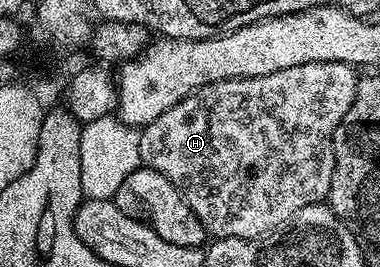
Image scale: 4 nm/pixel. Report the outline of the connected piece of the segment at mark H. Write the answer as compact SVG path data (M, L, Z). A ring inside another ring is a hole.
M313 62L312 64L284 68L284 72L272 72L268 76L225 78L219 82L201 86L188 96L184 96L184 100L172 104L166 112L160 112L160 116L156 116L156 120L141 127L138 143L140 144L142 166L145 169L160 172L160 176L172 180L172 184L182 193L194 215L202 221L207 235L214 238L263 238L266 234L279 230L284 223L292 220L292 216L296 216L296 212L300 212L305 206L319 205L329 195L332 172L334 171L332 139L336 128L344 120L348 108L352 108L352 104L356 100L359 77L359 71L348 68L345 62Z

